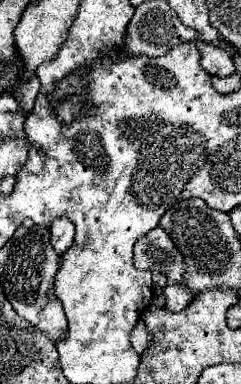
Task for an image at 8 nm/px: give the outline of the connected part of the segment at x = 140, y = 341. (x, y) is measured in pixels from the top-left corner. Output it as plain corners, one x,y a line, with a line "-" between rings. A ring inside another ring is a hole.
139,318
139,322
135,324
135,328
131,332
131,346
135,348
137,354
143,354
147,350
149,342
151,342
151,334
147,332
147,326
145,326
143,318

